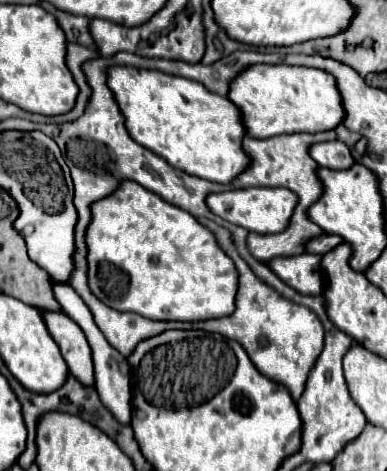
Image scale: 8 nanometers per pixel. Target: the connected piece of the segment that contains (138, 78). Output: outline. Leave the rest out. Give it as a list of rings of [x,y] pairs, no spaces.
[[[109,66],[107,86],[125,116],[129,136],[137,144],[165,158],[173,168],[203,180],[225,184],[249,164],[249,158],[241,148],[245,128],[237,106],[229,98],[209,92],[201,82],[159,70]]]

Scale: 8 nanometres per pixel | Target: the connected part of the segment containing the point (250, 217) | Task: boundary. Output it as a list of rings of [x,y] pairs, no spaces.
[[[251,186],[251,188],[239,188],[229,192],[215,192],[207,196],[207,206],[215,216],[221,216],[223,220],[243,226],[249,232],[259,234],[277,234],[283,232],[289,224],[289,218],[295,210],[297,198],[287,188],[263,188],[263,186]]]

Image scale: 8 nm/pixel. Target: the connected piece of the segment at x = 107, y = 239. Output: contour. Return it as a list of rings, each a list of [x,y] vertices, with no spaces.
[[[123,180],[107,198],[91,204],[91,222],[85,234],[87,276],[91,292],[119,312],[135,312],[151,320],[211,320],[235,310],[237,270],[217,246],[215,236],[189,212],[165,202],[137,182]]]

